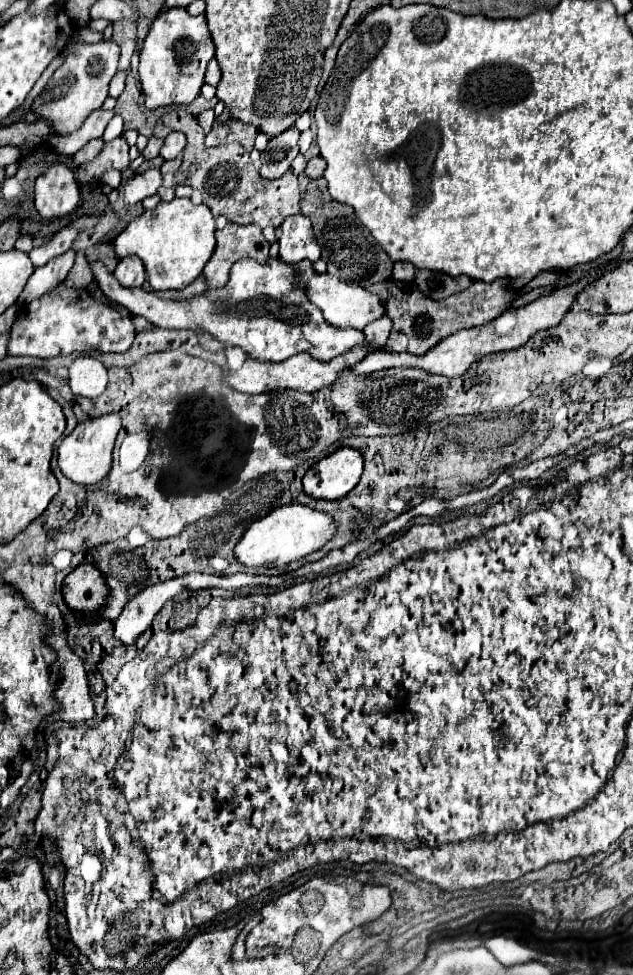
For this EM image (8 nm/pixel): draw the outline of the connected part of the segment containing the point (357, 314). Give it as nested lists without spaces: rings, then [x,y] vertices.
[[[298,262],[298,264],[290,264],[294,270],[294,288],[302,290],[310,302],[314,302],[314,306],[318,306],[322,310],[322,316],[326,318],[326,322],[334,324],[336,328],[354,328],[354,330],[364,330],[366,324],[370,324],[372,320],[380,318],[384,314],[384,306],[380,304],[380,298],[376,294],[370,294],[368,290],[362,290],[358,286],[350,286],[334,276],[330,276],[328,272],[318,274],[312,268],[312,262]]]

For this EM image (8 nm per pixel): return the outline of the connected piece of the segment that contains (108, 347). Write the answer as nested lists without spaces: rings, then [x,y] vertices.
[[[64,284],[56,286],[42,298],[38,308],[34,302],[24,306],[10,330],[8,356],[34,356],[34,358],[58,358],[72,352],[126,352],[134,342],[134,324],[130,316],[122,316],[118,310],[96,302],[88,290],[72,290]]]

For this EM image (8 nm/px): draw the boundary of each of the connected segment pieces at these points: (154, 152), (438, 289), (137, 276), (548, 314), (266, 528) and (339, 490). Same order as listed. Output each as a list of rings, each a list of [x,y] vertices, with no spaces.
[[[148,138],[148,144],[146,144],[146,148],[142,150],[142,156],[144,156],[144,160],[152,160],[152,158],[156,158],[158,156],[158,152],[160,152],[160,148],[162,148],[162,144],[164,144],[164,140],[160,140],[160,138]]]
[[[418,270],[416,272],[416,278],[414,278],[414,284],[430,298],[434,300],[442,300],[442,298],[448,298],[450,294],[458,294],[462,290],[466,290],[472,280],[466,278],[466,276],[458,276],[458,278],[452,278],[448,274],[442,274],[442,272],[430,272],[430,270]]]
[[[124,258],[120,260],[120,264],[114,270],[114,278],[122,284],[122,286],[130,286],[130,288],[140,288],[146,280],[146,272],[144,266],[138,258]]]
[[[602,266],[598,272],[592,272],[588,276],[584,276],[580,282],[568,286],[566,290],[554,290],[552,294],[548,296],[540,296],[536,298],[534,302],[518,308],[518,310],[508,310],[504,314],[500,314],[496,320],[484,324],[484,326],[478,326],[478,328],[468,328],[468,330],[462,330],[450,338],[444,338],[442,342],[438,342],[438,346],[434,346],[434,350],[428,350],[426,354],[422,356],[412,356],[412,354],[390,354],[390,352],[384,352],[384,350],[378,350],[378,352],[372,352],[368,354],[366,358],[362,358],[360,362],[356,362],[352,366],[352,372],[354,374],[368,374],[368,372],[374,372],[374,370],[386,370],[386,368],[418,368],[426,374],[442,374],[442,376],[462,376],[472,362],[484,358],[486,354],[490,352],[500,352],[500,350],[512,350],[512,348],[518,348],[522,344],[528,342],[528,338],[540,330],[546,330],[546,328],[552,328],[556,326],[562,316],[570,310],[570,306],[574,304],[574,298],[576,294],[588,284],[592,282],[598,274],[602,274],[602,270],[606,270],[608,266]]]
[[[288,504],[272,510],[268,516],[254,520],[234,546],[234,558],[244,568],[284,568],[304,556],[320,550],[334,534],[334,520],[300,504]]]
[[[338,448],[304,474],[304,492],[314,500],[342,500],[358,484],[362,464],[362,454],[356,448]]]

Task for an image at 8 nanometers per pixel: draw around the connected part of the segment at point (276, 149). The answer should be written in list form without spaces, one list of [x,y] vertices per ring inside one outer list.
[[[292,126],[268,142],[266,150],[260,154],[262,178],[278,178],[290,170],[292,160],[298,156],[298,136],[298,128]]]

